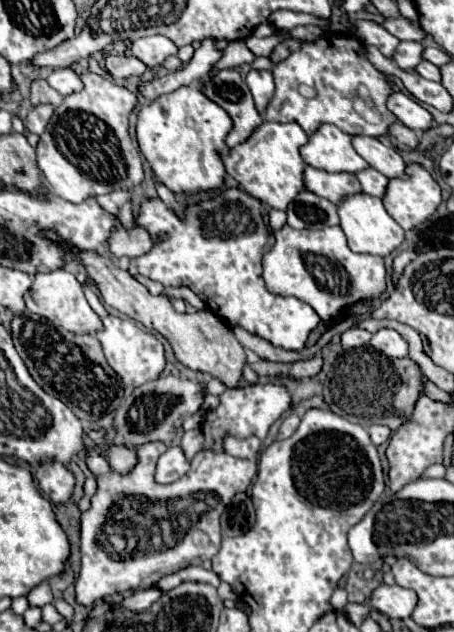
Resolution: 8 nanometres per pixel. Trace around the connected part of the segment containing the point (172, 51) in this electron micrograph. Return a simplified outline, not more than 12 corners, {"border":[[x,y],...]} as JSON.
{"border":[[147,36],[131,44],[131,54],[147,68],[163,66],[177,54],[169,38]]}

